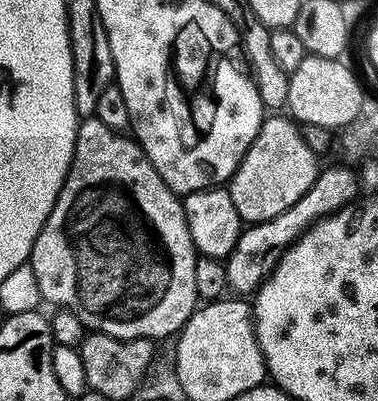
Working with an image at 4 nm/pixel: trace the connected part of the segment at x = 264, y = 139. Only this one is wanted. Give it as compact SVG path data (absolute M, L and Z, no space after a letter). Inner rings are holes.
M272 114L265 117L260 132L255 136L252 143L250 153L250 164L252 160L252 188L256 192L292 192L291 194L299 194L308 190L316 179L316 173L314 173L316 155L309 144L305 142L301 127L292 124L287 115L284 115L285 117L280 115L284 114Z

